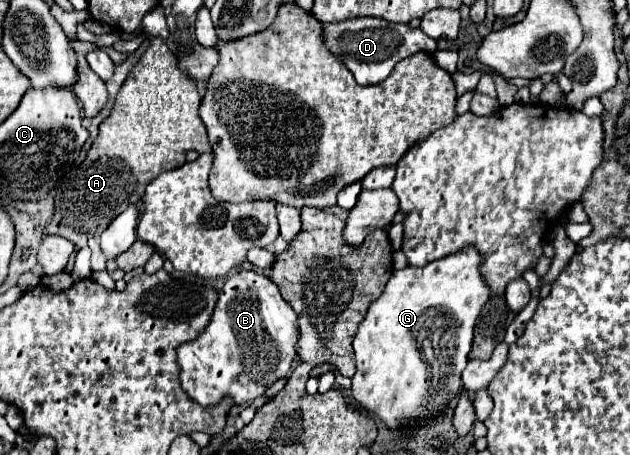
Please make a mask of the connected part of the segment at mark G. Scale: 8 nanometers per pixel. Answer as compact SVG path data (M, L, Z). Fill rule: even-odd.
M475 247L461 249L425 267L405 267L393 271L383 293L369 305L363 323L353 339L357 371L353 375L353 397L373 411L387 427L401 427L407 421L419 421L421 411L443 409L461 389L461 371L471 351L475 319L489 301L491 291L481 275L483 257Z

